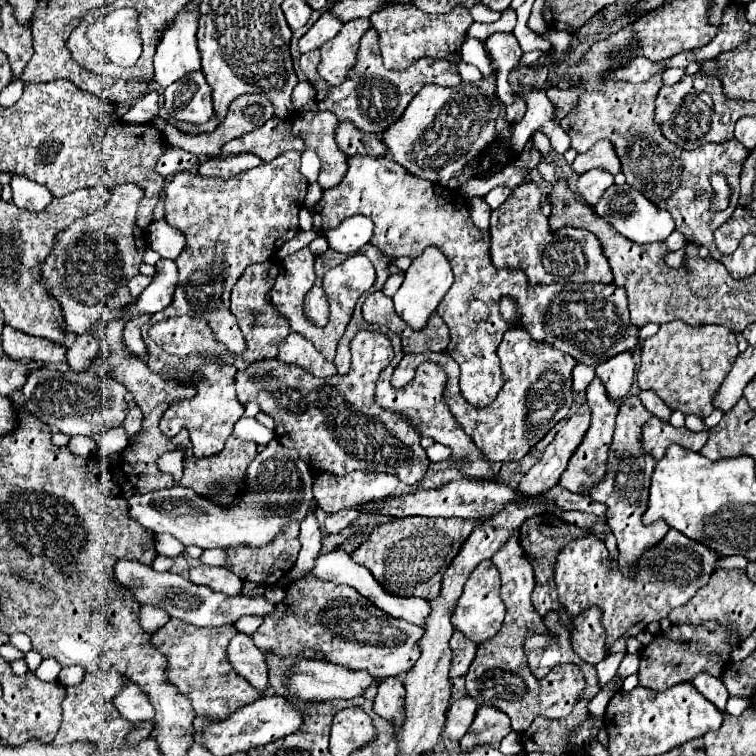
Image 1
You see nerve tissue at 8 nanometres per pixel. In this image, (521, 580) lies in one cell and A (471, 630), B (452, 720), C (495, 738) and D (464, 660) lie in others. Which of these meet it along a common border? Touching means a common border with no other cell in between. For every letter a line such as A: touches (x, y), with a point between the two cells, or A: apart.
A: touches (500, 599)
B: touches (474, 699)
C: touches (500, 711)
D: touches (472, 660)

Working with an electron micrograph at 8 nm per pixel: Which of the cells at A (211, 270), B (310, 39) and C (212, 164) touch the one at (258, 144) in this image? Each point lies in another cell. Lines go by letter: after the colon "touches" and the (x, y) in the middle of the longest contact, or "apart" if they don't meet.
A: touches (282, 153)
B: apart
C: touches (243, 152)

